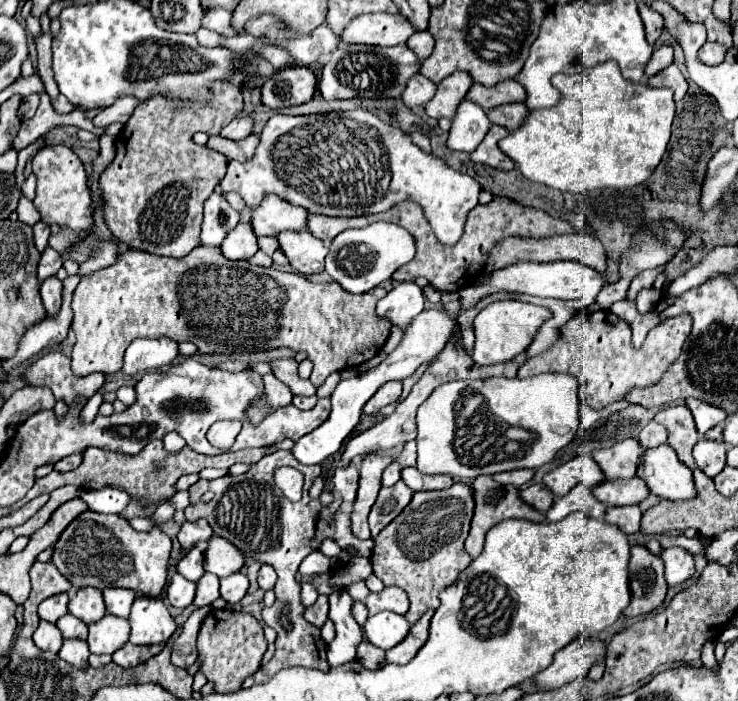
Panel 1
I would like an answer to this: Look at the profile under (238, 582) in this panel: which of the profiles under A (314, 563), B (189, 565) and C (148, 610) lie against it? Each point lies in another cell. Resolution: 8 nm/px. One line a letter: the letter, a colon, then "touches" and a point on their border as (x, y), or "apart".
A: apart
B: apart
C: apart

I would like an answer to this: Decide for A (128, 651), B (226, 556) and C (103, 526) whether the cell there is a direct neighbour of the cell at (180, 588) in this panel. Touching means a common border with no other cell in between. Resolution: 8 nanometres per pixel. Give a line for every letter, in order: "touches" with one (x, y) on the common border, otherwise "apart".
A: apart
B: apart
C: touches (166, 585)

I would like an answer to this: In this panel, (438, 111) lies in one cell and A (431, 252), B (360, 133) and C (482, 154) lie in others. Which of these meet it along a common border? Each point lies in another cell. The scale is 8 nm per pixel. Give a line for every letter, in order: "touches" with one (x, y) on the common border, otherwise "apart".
A: apart
B: apart
C: apart

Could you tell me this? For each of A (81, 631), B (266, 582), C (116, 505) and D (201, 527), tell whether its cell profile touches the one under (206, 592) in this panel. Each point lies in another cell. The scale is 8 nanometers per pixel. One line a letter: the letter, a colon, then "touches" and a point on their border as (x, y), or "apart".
A: apart
B: apart
C: apart
D: apart

